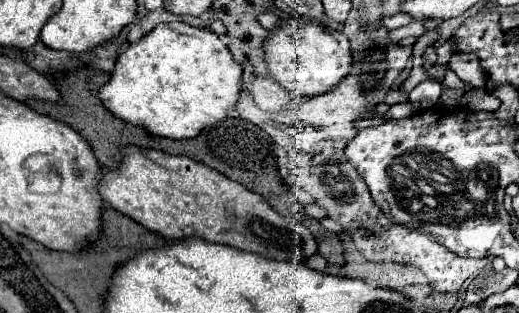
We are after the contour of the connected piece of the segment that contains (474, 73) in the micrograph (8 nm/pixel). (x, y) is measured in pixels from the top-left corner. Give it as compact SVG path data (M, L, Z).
M456 53L449 59L449 67L457 73L457 77L473 88L484 88L487 76L481 68L480 61L472 53Z

